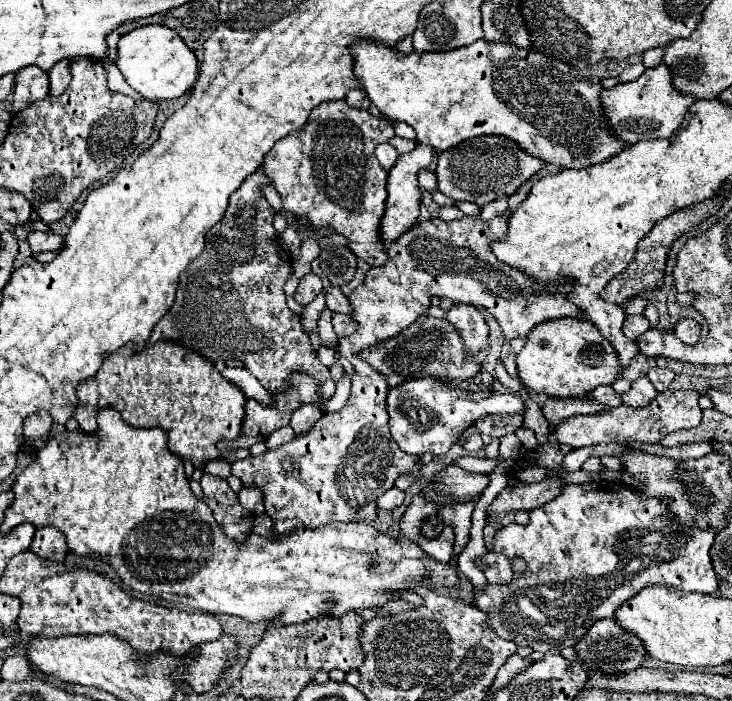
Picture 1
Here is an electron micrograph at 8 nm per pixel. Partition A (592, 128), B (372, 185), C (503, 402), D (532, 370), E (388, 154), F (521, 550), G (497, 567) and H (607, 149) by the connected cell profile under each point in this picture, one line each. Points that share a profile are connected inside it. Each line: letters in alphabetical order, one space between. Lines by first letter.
A H
B
C
D
E
F
G

